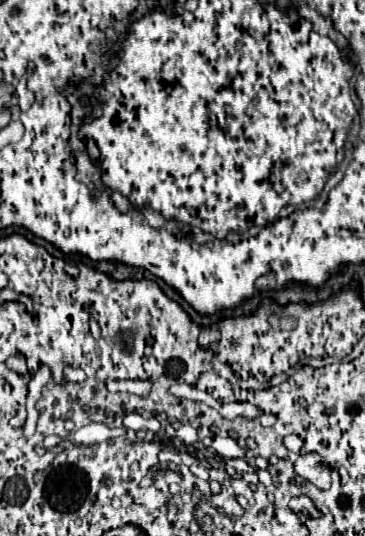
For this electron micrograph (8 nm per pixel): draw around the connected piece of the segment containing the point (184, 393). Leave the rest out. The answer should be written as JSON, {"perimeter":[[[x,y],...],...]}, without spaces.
{"perimeter":[[[181,379],[181,383],[183,384],[176,383],[170,387],[170,392],[174,396],[187,398],[192,401],[203,402],[207,405],[207,399],[210,399],[209,396],[207,398],[207,392],[201,391],[194,386],[184,384],[185,381],[183,381],[183,379]]]}

